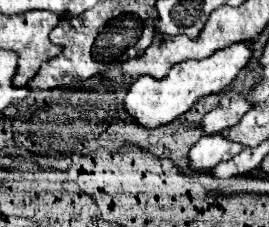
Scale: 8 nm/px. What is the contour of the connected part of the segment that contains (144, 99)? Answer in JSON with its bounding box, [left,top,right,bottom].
[124,42,252,128]

